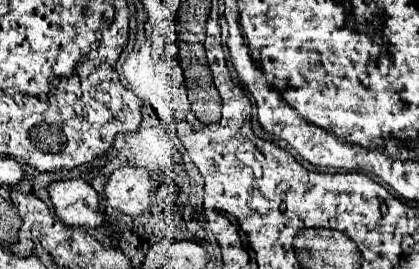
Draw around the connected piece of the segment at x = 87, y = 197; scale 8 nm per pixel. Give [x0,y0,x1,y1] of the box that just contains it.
[47,182,105,228]

